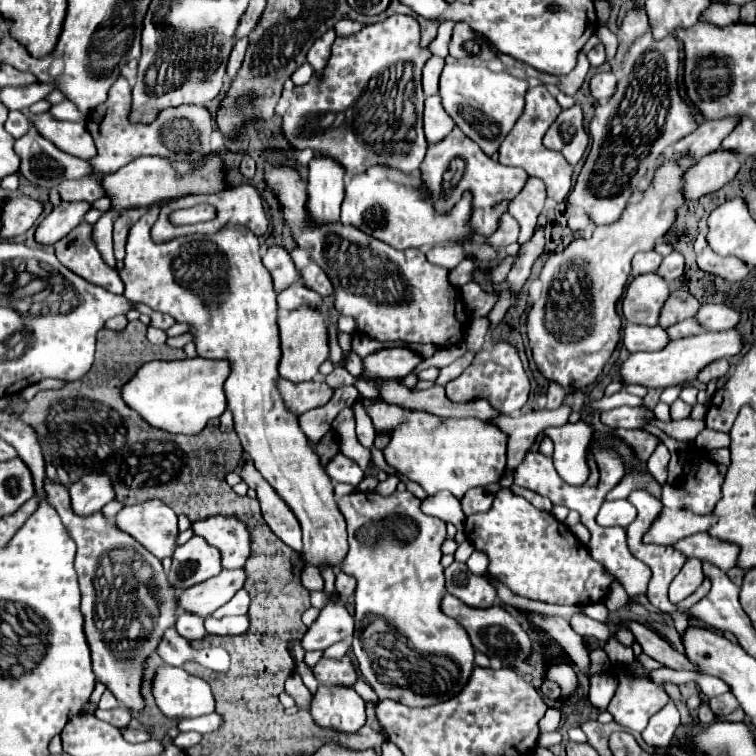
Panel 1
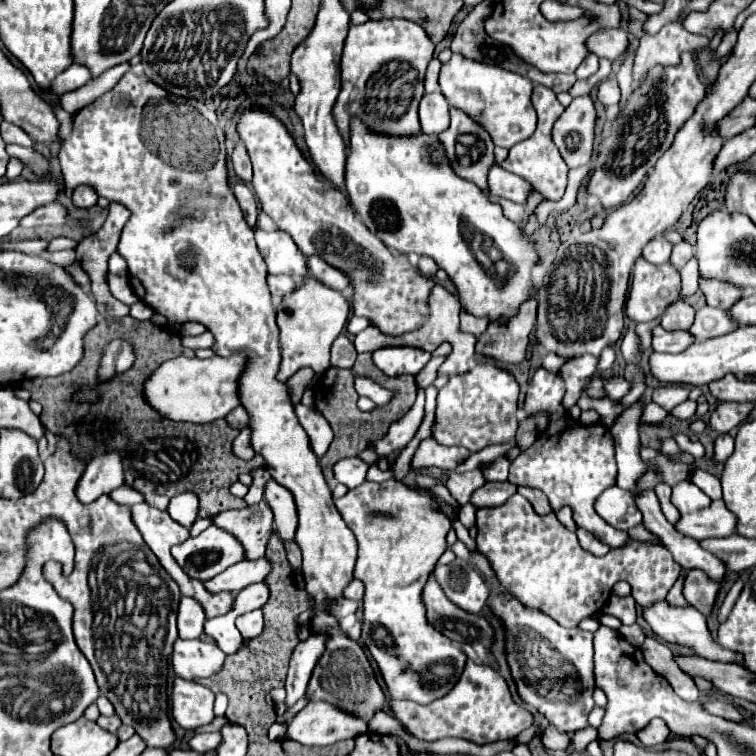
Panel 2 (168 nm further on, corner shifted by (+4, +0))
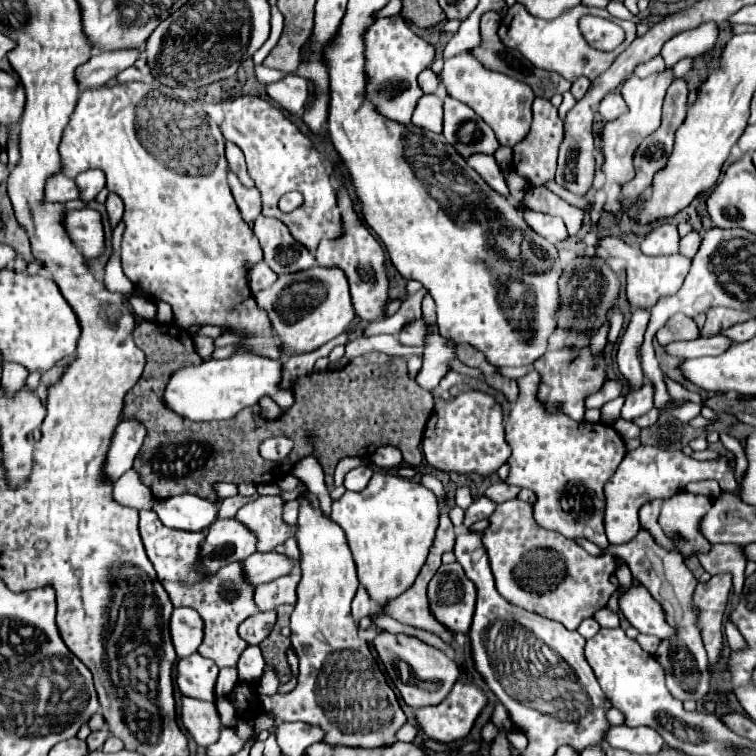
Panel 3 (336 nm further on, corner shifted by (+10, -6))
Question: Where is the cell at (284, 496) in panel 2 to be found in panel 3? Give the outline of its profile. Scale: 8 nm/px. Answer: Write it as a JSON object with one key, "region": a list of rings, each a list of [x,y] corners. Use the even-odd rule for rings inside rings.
{"region":[[[287,501],[285,505],[283,505],[283,521],[287,523],[287,525],[295,525],[297,523],[297,507],[299,507],[299,503],[297,501]]]}

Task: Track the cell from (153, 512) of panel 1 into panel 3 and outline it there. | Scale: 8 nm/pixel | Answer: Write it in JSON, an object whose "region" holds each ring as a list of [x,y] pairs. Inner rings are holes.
{"region":[[[139,511],[139,533],[147,557],[153,563],[161,585],[169,593],[173,607],[191,607],[201,615],[205,635],[203,643],[199,645],[199,653],[213,659],[219,667],[235,667],[239,655],[247,647],[237,635],[237,625],[249,615],[257,613],[257,607],[253,605],[253,587],[241,581],[241,563],[223,567],[217,577],[197,577],[197,573],[189,573],[189,565],[197,561],[197,545],[205,539],[205,533],[169,529],[153,511]]]}

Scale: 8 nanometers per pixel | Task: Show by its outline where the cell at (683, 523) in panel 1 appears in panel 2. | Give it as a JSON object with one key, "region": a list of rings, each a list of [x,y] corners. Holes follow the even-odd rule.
{"region":[[[723,499],[711,501],[709,507],[689,513],[681,517],[675,525],[675,529],[687,537],[693,537],[697,541],[709,539],[709,537],[729,537],[735,533],[735,515],[727,511]]]}

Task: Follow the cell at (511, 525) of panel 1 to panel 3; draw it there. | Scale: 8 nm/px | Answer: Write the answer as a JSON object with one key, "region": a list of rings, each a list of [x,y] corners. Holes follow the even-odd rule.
{"region":[[[513,499],[497,505],[493,515],[489,517],[489,527],[483,531],[483,545],[489,555],[489,563],[493,569],[493,577],[497,583],[497,591],[511,603],[533,611],[537,615],[543,615],[547,619],[563,623],[569,631],[577,629],[579,623],[587,617],[593,617],[599,609],[605,607],[609,599],[609,579],[617,571],[617,563],[613,555],[593,557],[585,549],[581,549],[575,541],[563,537],[557,531],[547,531],[537,525],[533,519],[533,509],[529,503]],[[523,563],[523,583],[515,577],[515,567]]]}

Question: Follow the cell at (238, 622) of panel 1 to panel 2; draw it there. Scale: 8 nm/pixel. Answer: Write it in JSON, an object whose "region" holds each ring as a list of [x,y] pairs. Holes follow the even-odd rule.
{"region":[[[255,609],[255,611],[247,613],[247,615],[239,615],[237,629],[241,631],[241,635],[243,635],[245,641],[257,637],[263,631],[263,611]]]}

